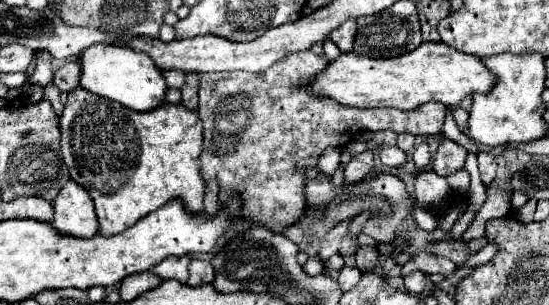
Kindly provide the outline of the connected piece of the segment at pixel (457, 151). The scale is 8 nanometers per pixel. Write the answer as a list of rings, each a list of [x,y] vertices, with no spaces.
[[[445,139],[441,143],[441,147],[437,149],[437,155],[433,159],[433,171],[437,175],[451,175],[453,171],[459,171],[463,165],[465,165],[465,159],[467,159],[467,149]]]

